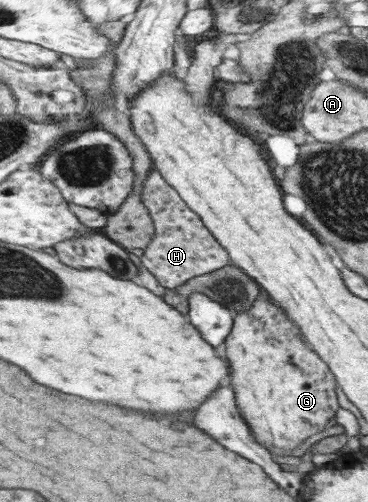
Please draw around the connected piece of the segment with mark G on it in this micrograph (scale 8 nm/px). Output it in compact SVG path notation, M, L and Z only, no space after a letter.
M260 295L249 308L248 311L242 311L237 313L235 322L231 331L231 334L227 337L226 344L226 356L230 365L231 384L233 384L232 390L236 392L236 400L243 418L247 421L247 424L251 427L252 435L256 438L257 442L260 442L265 448L268 448L270 452L280 461L289 460L289 454L299 448L307 438L323 432L327 427L327 420L331 420L337 410L339 410L339 402L337 402L337 386L338 380L330 369L330 366L317 354L317 351L303 340L301 337L301 327L293 321L290 316L281 309L275 302L270 300L266 295Z

